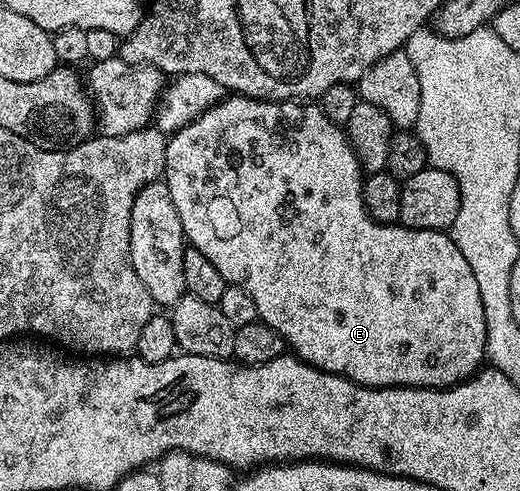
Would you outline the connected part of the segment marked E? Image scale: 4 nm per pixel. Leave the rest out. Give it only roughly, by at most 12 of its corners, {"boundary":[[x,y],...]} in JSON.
{"boundary":[[320,105],[168,135],[186,243],[307,364],[486,361],[444,230],[376,222]]}

